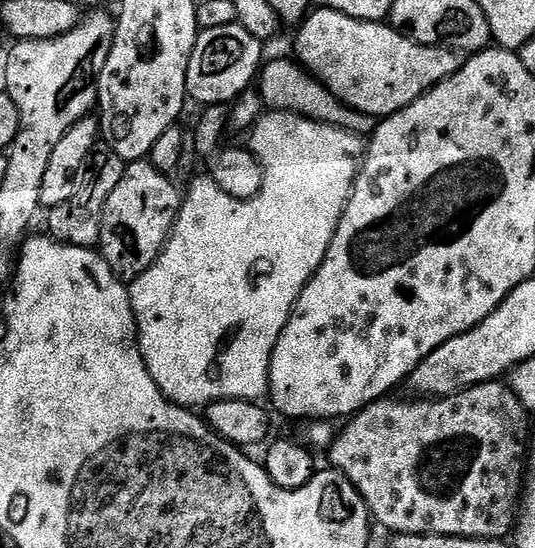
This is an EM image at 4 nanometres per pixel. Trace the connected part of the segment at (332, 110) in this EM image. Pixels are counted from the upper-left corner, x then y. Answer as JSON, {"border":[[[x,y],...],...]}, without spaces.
{"border":[[[274,58],[271,62],[269,59],[261,67],[256,79],[256,93],[262,98],[263,107],[274,112],[297,114],[298,117],[310,118],[313,122],[323,122],[325,126],[335,126],[350,134],[359,136],[373,134],[376,125],[374,117],[359,110],[353,110],[351,106],[332,96],[332,92],[323,82],[305,70],[297,61],[287,58]]]}

